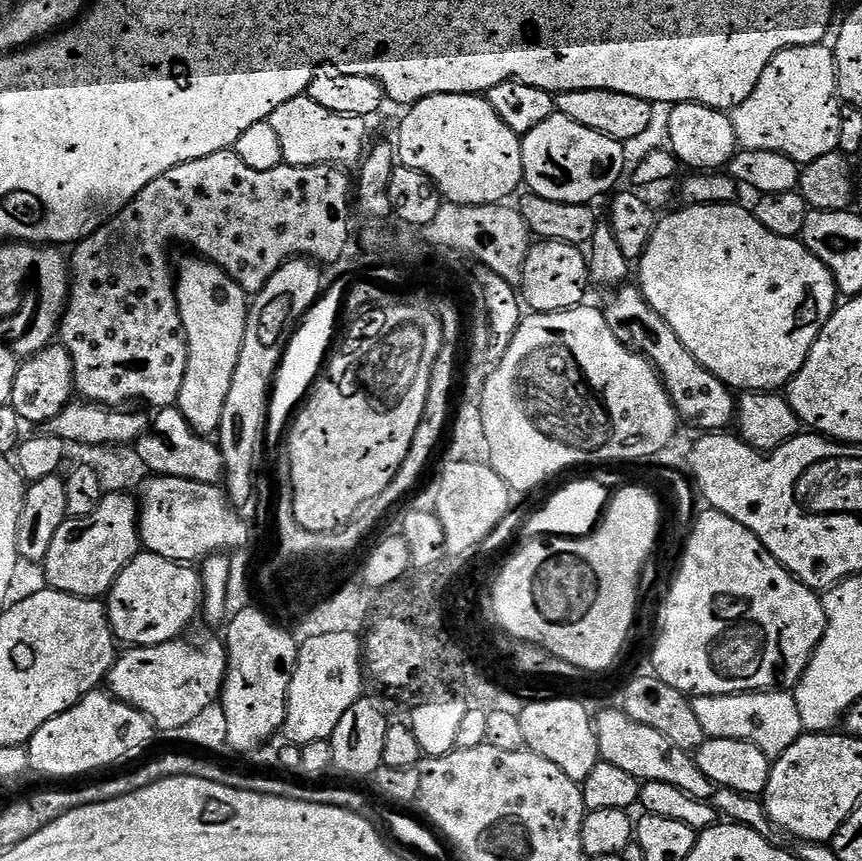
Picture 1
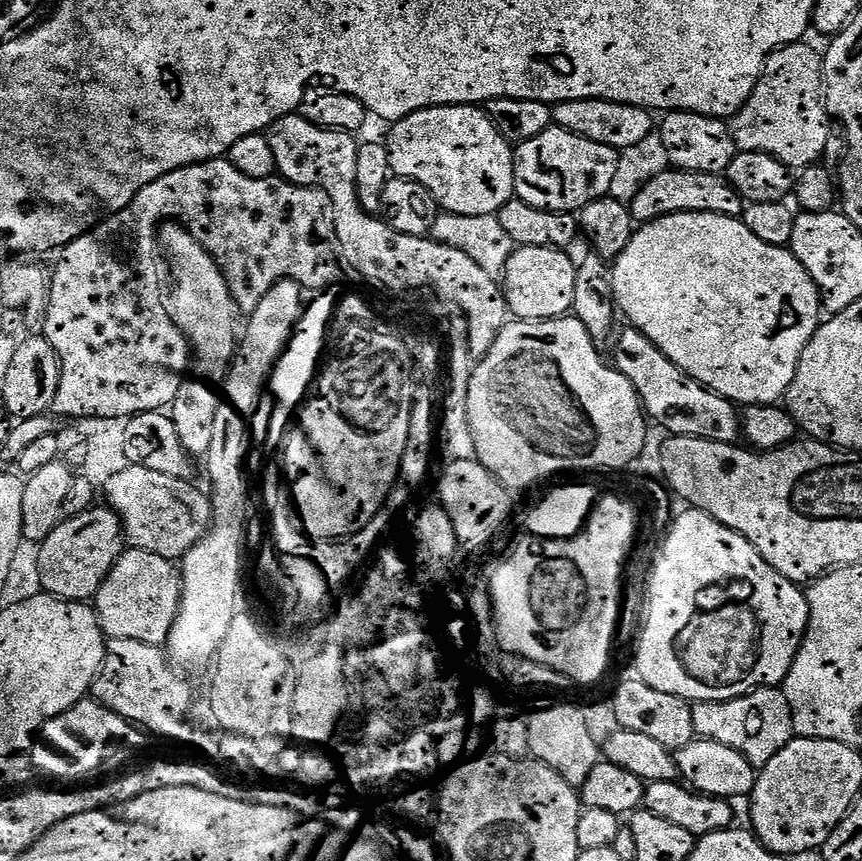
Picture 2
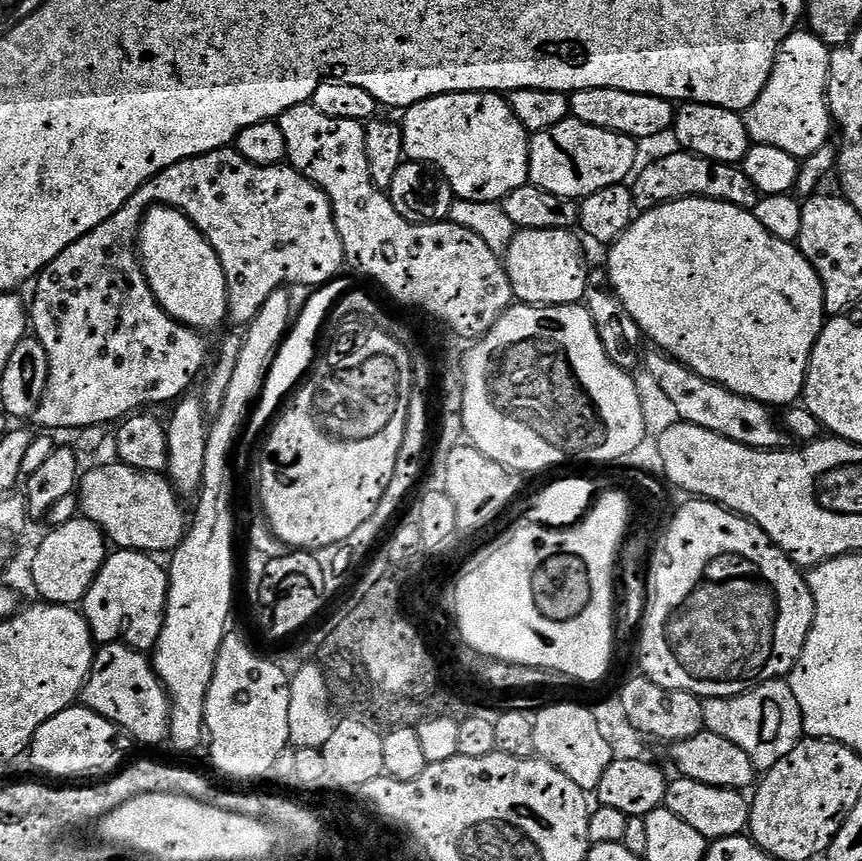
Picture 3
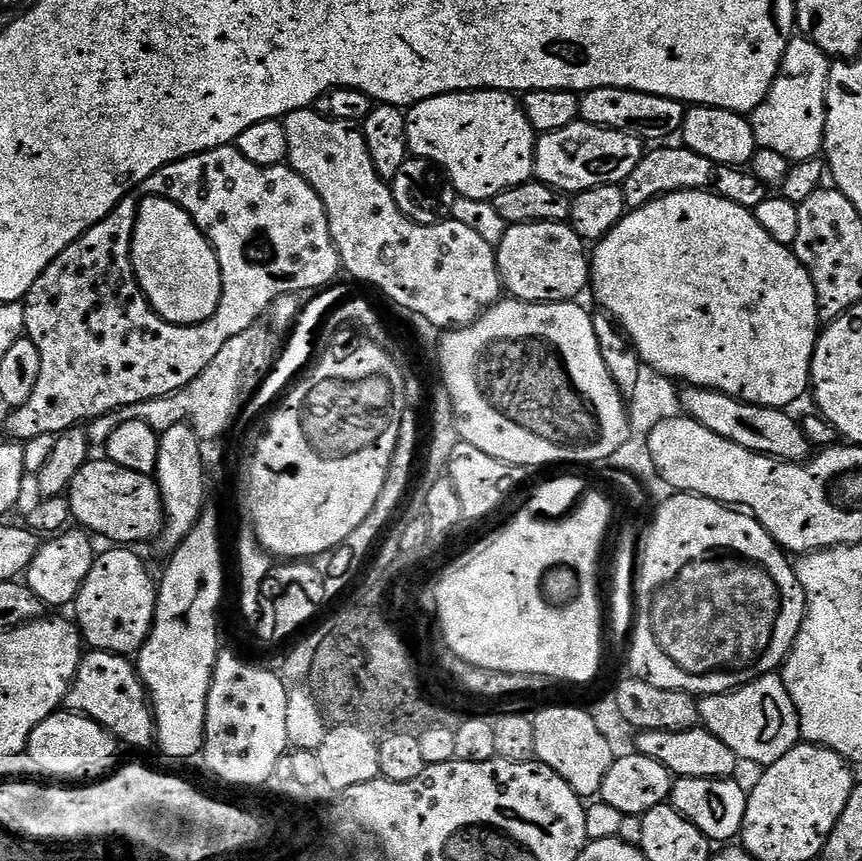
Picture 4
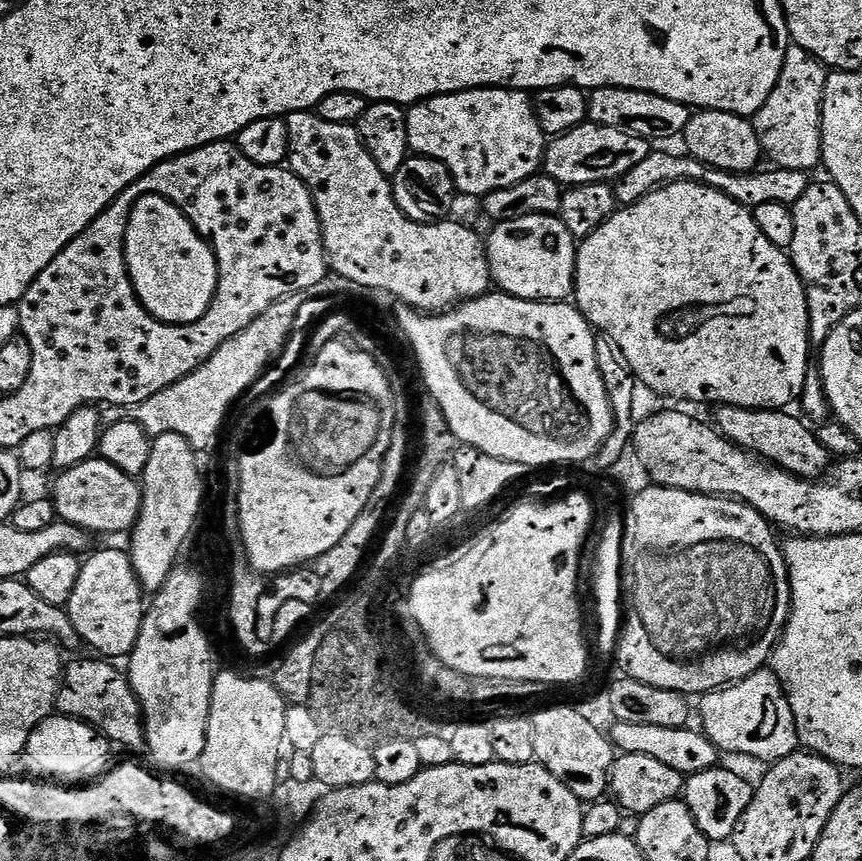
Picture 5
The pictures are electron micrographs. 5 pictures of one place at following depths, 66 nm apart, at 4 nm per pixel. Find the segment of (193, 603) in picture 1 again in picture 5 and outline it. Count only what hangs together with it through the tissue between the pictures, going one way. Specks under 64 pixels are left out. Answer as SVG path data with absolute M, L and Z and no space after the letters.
M104 548L94 552L87 557L89 560L81 563L78 582L74 582L66 611L81 641L96 651L93 653L104 658L128 658L142 630L146 596L136 577L132 557L125 549L123 552L120 548Z

